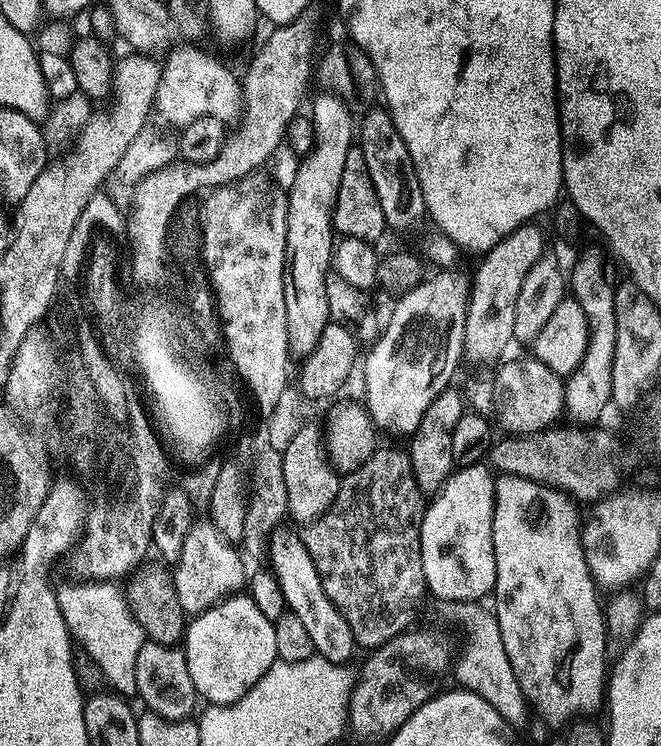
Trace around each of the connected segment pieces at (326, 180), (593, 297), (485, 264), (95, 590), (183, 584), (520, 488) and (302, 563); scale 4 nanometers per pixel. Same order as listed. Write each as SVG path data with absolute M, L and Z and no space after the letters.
M324 90L312 104L310 119L314 126L316 145L299 161L300 170L292 180L292 188L287 189L288 233L284 259L284 293L288 346L292 350L312 349L330 322L326 278L330 275L334 247L332 206L336 203L338 182L342 182L342 166L346 166L346 154L354 147L354 114L339 95Z
M584 256L576 265L570 268L570 292L577 302L582 306L583 312L588 319L590 326L590 338L586 350L586 358L574 370L572 375L567 377L564 389L564 406L567 415L575 423L581 426L592 426L604 412L604 407L609 407L612 399L612 366L614 364L614 284L608 281L608 276L604 273L604 264L596 256Z
M529 222L502 238L489 252L483 253L481 260L484 261L477 268L476 277L471 277L463 355L468 358L470 356L478 364L484 364L480 366L495 365L505 355L503 352L507 350L508 343L513 343L514 309L518 306L522 282L526 282L530 266L534 266L534 262L538 262L538 258L546 252L544 232L538 225L539 223Z
M85 580L86 582L64 582L57 587L56 597L58 598L59 609L62 610L62 616L67 624L69 635L72 636L73 641L80 647L84 648L85 652L92 658L93 662L104 672L105 678L108 680L107 684L113 691L119 693L125 698L132 698L136 696L137 692L137 678L135 677L135 663L138 658L138 653L146 642L144 631L141 628L141 624L134 617L132 608L128 604L127 593L119 586L115 581L99 581L99 580Z
M197 519L192 525L190 534L186 534L186 542L182 542L182 554L178 562L171 569L170 575L174 582L174 590L178 594L178 602L182 602L182 610L185 614L199 614L205 612L207 608L213 608L220 603L225 596L233 595L246 584L246 572L244 576L244 560L240 557L240 552L235 543L230 541L219 532L211 519Z
M503 474L495 477L496 489L494 490L494 518L492 519L492 541L494 542L494 562L496 563L496 608L494 615L498 622L498 630L502 630L502 646L506 646L506 658L510 658L510 666L514 666L514 678L518 678L518 686L524 691L524 698L529 705L537 708L552 724L563 725L571 718L592 714L596 707L603 705L606 700L606 668L604 672L604 655L610 649L608 634L604 630L604 609L602 607L602 596L598 591L596 579L592 577L592 571L588 565L588 559L584 553L584 542L582 539L582 519L577 501L556 488L548 488L544 484L534 482L530 478L521 476L505 476Z
M281 531L278 544L272 548L272 562L276 581L282 586L282 594L287 611L292 612L302 622L310 634L310 642L314 642L316 655L326 658L335 664L347 665L348 659L358 652L358 645L354 638L354 630L350 630L350 622L342 618L342 614L326 598L326 590L322 590L322 582L318 578L318 570L314 570L314 562L310 562L310 554L306 554L306 546L299 535Z

